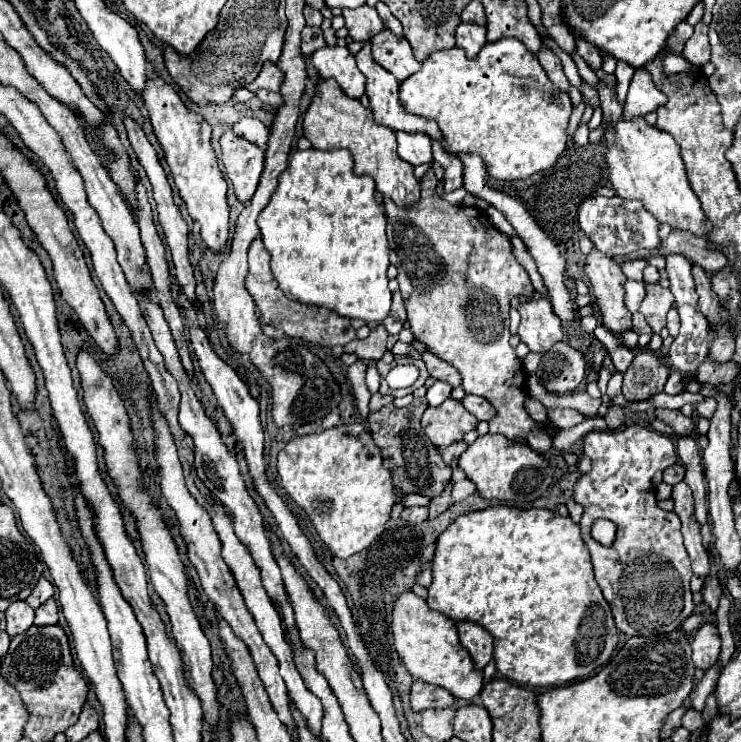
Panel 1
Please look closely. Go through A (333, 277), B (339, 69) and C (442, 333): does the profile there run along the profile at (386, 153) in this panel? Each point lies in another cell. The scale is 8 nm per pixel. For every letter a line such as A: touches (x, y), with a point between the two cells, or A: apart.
A: touches (353, 162)
B: touches (340, 87)
C: touches (405, 205)

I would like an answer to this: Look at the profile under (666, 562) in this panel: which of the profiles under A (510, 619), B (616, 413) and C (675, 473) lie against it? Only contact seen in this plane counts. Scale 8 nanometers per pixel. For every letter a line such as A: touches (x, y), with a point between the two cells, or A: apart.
A: touches (596, 580)
B: touches (617, 429)
C: touches (670, 466)

